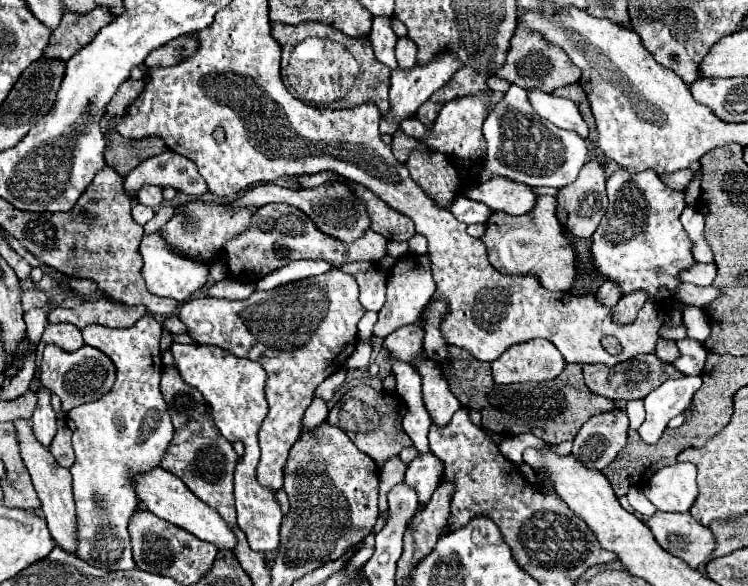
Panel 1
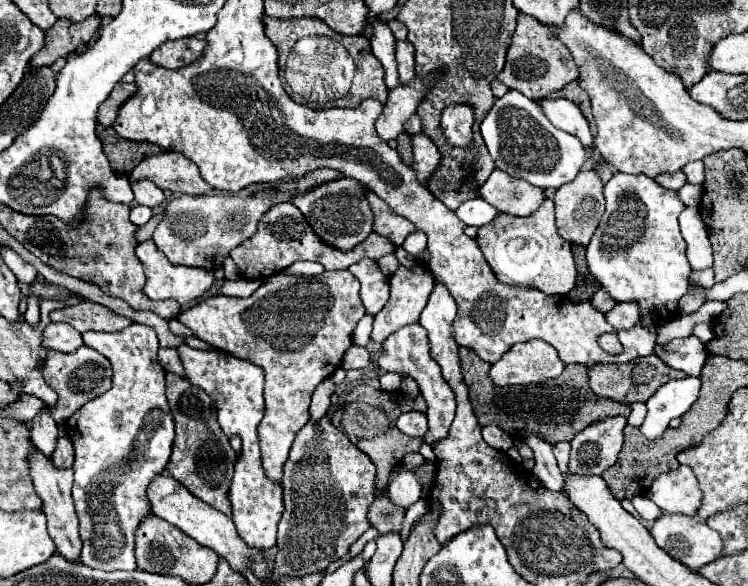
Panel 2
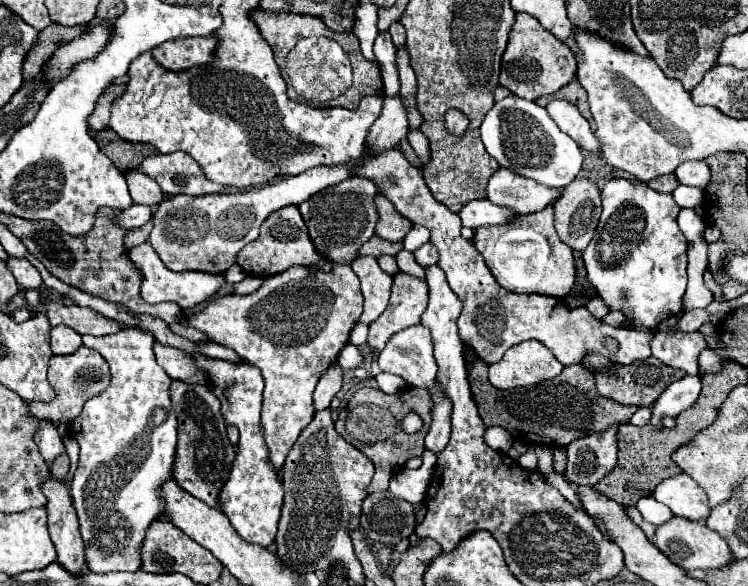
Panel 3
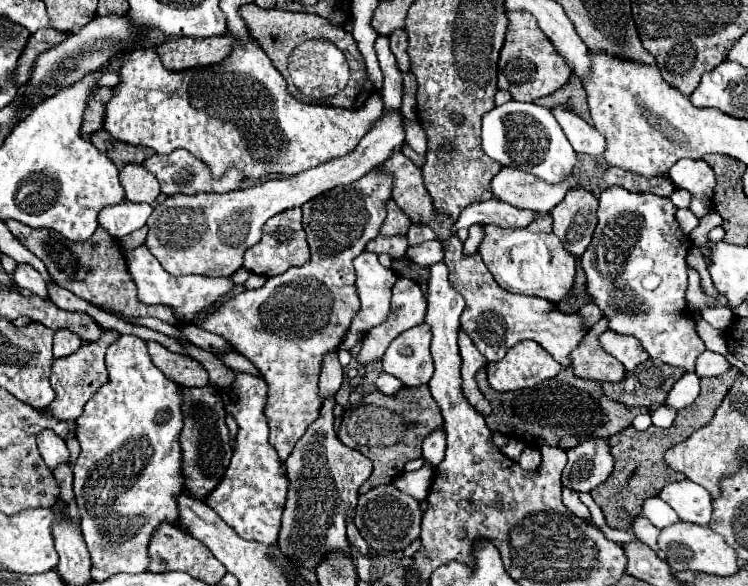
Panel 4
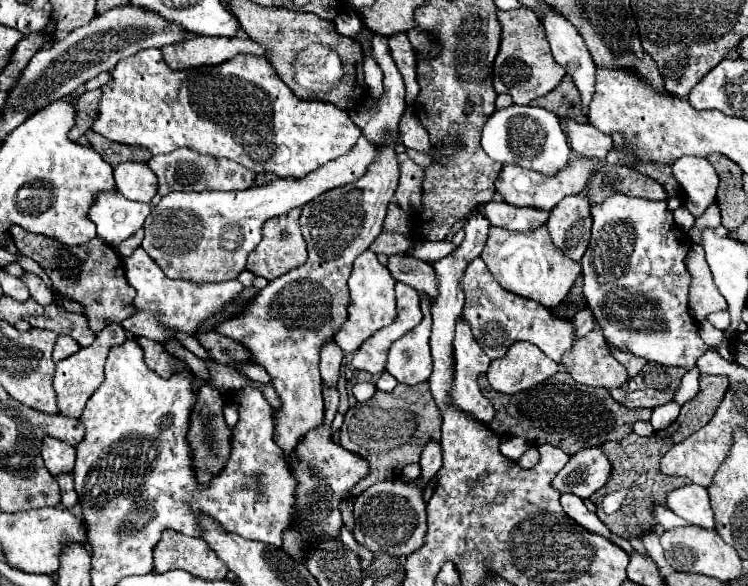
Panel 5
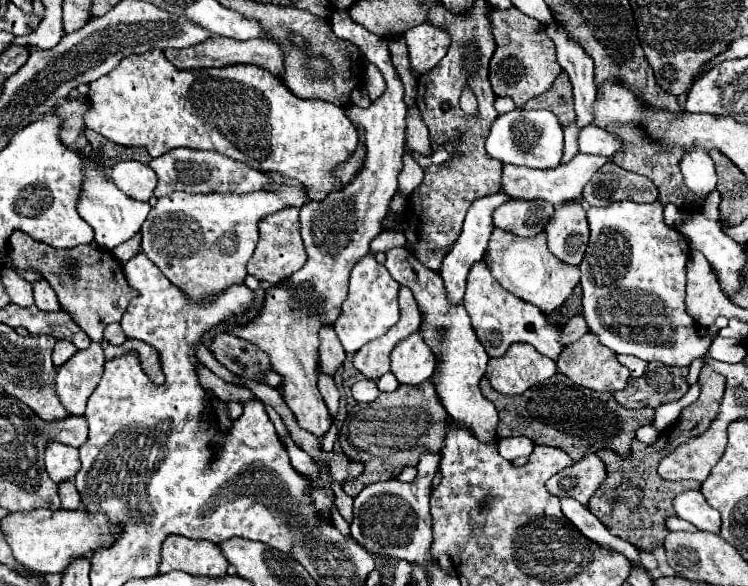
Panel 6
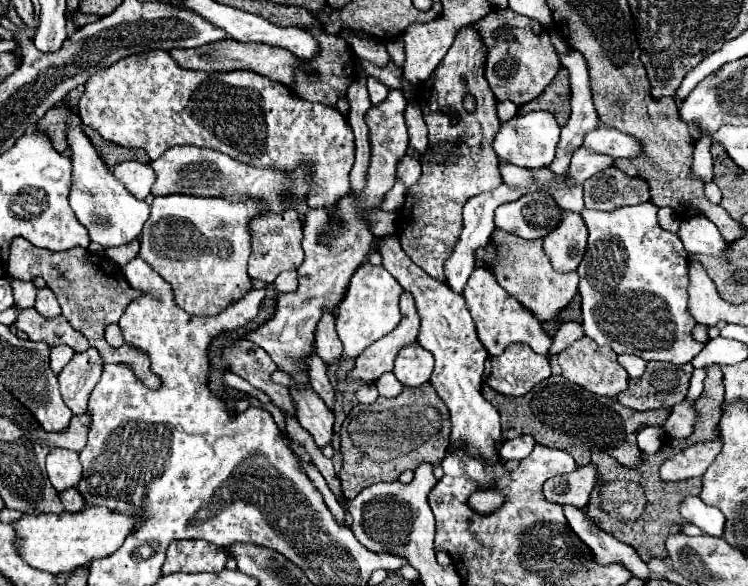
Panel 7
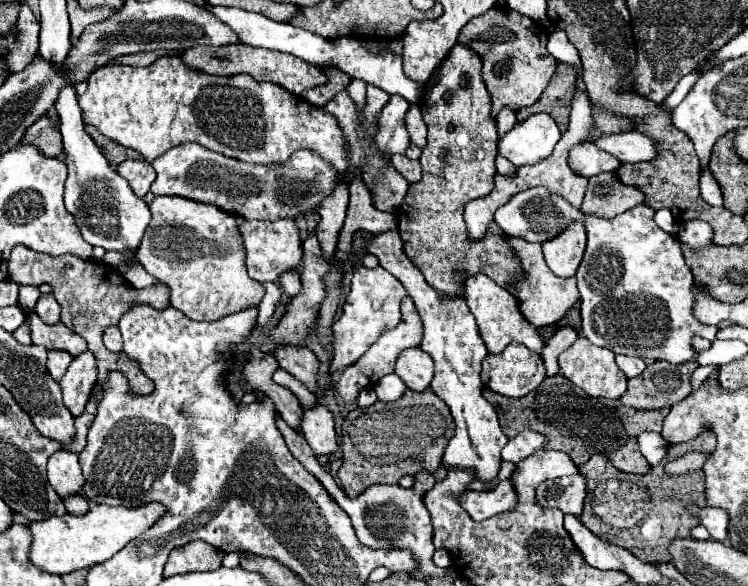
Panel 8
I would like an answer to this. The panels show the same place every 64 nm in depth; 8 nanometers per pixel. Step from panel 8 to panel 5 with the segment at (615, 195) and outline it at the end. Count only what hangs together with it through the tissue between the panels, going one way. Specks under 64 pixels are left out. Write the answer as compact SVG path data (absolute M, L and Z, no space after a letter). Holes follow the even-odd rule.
M604 164L598 168L594 178L588 184L588 200L592 204L604 202L610 194L626 194L646 200L666 200L664 186L656 184L652 178L628 168L628 166L610 166Z

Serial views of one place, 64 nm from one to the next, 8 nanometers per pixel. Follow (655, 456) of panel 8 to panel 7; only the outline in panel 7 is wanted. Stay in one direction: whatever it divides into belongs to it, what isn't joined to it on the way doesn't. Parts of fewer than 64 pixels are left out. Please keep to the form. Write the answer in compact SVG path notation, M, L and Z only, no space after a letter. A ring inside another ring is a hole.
M644 428L638 434L638 446L644 454L656 454L664 444L664 430L662 428Z

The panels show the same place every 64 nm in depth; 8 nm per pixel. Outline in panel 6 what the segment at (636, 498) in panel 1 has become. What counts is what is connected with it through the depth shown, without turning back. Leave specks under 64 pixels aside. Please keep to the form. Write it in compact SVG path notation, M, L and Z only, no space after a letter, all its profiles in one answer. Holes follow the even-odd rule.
M668 518L666 520L666 526L668 526L668 530L684 530L684 532L694 532L696 530L696 526L694 524L690 524L690 522L686 522L686 520L682 520L682 518Z

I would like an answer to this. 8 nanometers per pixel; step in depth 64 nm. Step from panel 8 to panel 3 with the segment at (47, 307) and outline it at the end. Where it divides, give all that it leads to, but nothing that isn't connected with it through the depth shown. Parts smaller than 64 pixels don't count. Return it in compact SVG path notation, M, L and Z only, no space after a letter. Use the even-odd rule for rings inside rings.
M10 258L8 260L8 268L12 270L16 282L22 286L22 288L32 288L32 290L44 290L44 284L42 284L42 278L38 274L38 270L26 262L26 260L20 260L20 258Z

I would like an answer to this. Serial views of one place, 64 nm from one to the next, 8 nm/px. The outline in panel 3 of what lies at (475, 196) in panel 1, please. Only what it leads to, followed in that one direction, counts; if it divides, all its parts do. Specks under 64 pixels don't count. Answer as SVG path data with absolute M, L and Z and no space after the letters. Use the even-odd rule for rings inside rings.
M500 168L488 182L488 198L500 206L512 206L518 214L540 212L560 198L558 188L538 184L508 168Z

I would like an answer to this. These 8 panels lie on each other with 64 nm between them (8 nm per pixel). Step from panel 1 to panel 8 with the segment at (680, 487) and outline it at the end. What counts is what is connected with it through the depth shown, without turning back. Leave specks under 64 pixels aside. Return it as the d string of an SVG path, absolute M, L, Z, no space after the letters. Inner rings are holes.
M692 508L692 512L700 518L700 524L708 528L714 540L724 542L728 538L728 512L722 508Z

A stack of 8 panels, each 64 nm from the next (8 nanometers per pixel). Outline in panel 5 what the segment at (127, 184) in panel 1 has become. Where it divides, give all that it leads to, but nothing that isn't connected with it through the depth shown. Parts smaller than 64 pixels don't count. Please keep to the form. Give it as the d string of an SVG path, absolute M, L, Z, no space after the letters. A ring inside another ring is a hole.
M178 148L164 156L152 156L148 162L150 170L158 176L158 194L166 196L172 190L180 192L202 192L202 190L248 190L256 182L256 174L232 160L214 160L198 154L190 148Z

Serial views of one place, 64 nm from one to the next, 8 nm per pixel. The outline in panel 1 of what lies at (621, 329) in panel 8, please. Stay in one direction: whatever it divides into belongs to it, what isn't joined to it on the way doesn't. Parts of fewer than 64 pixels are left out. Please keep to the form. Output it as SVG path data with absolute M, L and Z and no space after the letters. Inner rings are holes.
M616 170L612 174L612 178L608 178L608 182L606 182L606 192L608 192L610 204L608 204L608 210L606 210L598 230L592 234L592 246L590 246L590 256L592 256L596 270L602 276L606 276L608 280L616 282L622 296L642 290L648 294L650 302L656 302L656 292L660 288L666 288L670 292L670 298L666 298L666 300L676 298L676 290L680 286L678 274L694 264L692 254L690 254L692 244L680 224L680 214L686 208L684 192L664 186L660 182L660 178L656 176L656 172L652 172L652 170L638 172L638 174ZM676 340L676 346L680 350L680 356L672 362L672 366L682 374L698 376L708 356L708 350L704 348L704 344L698 340Z

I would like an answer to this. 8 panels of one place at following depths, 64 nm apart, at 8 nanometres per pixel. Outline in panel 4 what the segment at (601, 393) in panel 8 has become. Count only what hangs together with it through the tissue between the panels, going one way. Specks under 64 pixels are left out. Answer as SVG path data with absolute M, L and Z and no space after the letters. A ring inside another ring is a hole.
M602 318L578 344L576 350L572 350L570 366L574 368L574 374L578 378L588 378L596 382L622 382L626 376L624 366L610 356L604 348L600 348L598 336L606 330L607 318Z

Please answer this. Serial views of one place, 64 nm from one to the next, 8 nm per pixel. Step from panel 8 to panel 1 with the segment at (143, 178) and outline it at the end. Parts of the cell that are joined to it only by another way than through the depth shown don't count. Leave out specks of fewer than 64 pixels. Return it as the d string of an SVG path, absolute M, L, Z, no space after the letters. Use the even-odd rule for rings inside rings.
M142 186L138 192L136 192L136 200L144 206L150 206L150 208L156 208L164 202L162 198L162 188L156 188L156 186Z

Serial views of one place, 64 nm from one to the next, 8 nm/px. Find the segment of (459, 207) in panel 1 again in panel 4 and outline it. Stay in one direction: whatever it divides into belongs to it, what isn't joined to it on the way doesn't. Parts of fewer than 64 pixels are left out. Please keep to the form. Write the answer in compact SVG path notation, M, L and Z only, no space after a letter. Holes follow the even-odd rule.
M488 200L488 202L474 202L472 206L468 206L460 218L454 224L454 234L460 228L470 228L476 222L484 222L484 224L494 224L500 228L524 228L528 224L532 224L540 214L532 212L532 210L520 210L514 208L506 202L500 200Z

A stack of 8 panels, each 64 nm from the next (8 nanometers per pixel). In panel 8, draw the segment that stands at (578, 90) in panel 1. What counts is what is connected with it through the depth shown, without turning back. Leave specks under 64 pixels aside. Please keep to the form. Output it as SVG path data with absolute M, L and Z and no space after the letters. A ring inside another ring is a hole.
M558 64L550 84L546 86L546 92L540 96L540 100L524 110L518 110L518 120L524 120L532 114L546 112L550 114L558 128L564 132L568 128L568 116L570 116L570 104L574 96L574 82L576 82L576 70L568 64Z

